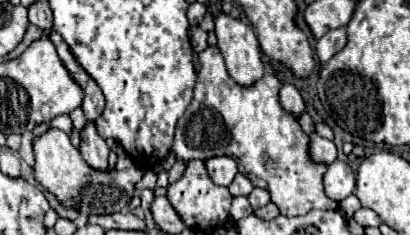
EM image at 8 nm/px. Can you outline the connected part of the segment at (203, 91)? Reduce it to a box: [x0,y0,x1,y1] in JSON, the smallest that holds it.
[172,46,338,218]

